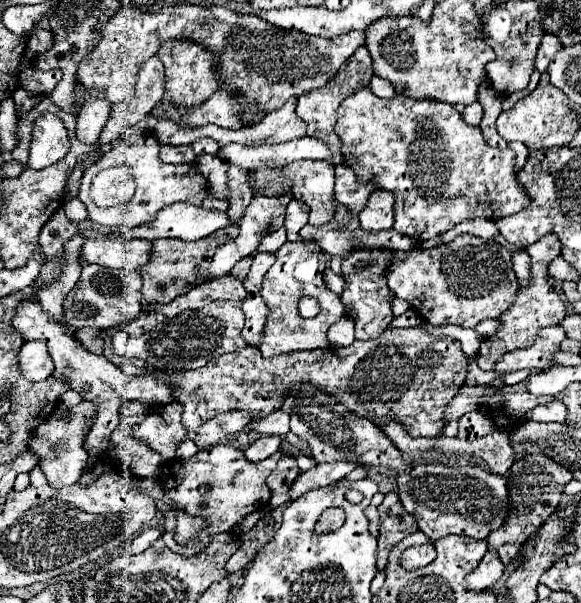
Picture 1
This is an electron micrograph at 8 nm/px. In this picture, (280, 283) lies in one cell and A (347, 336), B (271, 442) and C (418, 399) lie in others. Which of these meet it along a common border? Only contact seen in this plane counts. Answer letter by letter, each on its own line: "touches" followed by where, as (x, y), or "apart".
A: touches (329, 328)
B: apart
C: touches (289, 352)

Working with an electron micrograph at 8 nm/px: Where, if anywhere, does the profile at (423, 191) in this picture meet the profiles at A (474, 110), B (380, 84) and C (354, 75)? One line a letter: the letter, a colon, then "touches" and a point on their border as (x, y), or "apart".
A: touches (468, 122)
B: touches (380, 96)
C: touches (336, 120)

